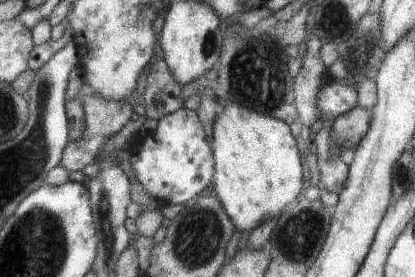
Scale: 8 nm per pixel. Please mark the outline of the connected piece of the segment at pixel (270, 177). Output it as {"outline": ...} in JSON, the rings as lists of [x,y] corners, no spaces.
{"outline":[[[228,103],[221,106],[214,121],[211,147],[213,189],[236,229],[248,233],[270,219],[277,220],[302,193],[304,171],[300,151],[284,121],[244,105]]]}

